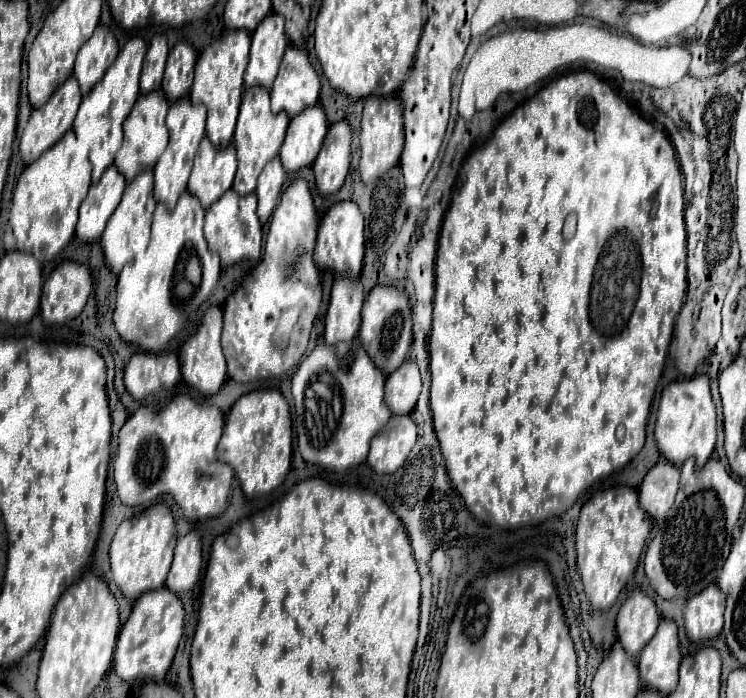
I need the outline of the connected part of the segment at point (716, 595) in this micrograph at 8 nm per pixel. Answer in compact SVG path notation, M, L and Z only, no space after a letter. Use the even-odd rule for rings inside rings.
M717 585L705 587L697 597L691 597L685 607L685 631L689 641L699 643L713 639L723 629L725 593Z

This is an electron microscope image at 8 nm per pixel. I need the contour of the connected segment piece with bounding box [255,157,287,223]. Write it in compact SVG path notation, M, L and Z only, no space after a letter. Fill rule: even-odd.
M275 157L273 161L269 161L269 165L265 165L265 169L261 171L259 183L257 183L257 197L259 197L259 207L257 207L257 215L261 219L261 223L267 223L269 217L273 215L273 209L279 203L281 191L283 191L283 183L287 181L285 169L279 161L279 157Z

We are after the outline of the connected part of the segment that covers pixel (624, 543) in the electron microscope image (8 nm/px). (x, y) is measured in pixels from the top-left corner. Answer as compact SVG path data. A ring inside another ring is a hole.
M631 487L597 493L583 505L575 533L577 569L593 611L607 611L617 601L621 589L637 569L649 531L651 517L639 507L637 491Z

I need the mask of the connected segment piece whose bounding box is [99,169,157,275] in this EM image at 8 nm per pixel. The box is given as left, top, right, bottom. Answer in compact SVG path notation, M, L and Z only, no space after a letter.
M143 171L139 173L125 189L121 205L117 207L117 213L109 219L109 225L105 227L105 233L101 235L101 249L105 253L105 263L111 269L111 273L119 275L121 269L129 263L133 263L135 255L145 251L149 245L149 233L151 233L151 221L153 221L153 211L155 211L155 201L153 201L153 171Z

